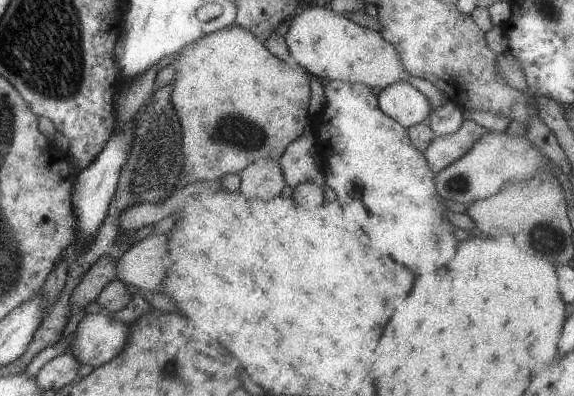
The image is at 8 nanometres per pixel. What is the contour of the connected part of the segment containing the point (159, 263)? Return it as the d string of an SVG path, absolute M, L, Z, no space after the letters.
M150 234L142 241L130 246L124 255L117 260L117 278L126 285L139 290L161 292L161 280L169 267L166 254L166 236Z

